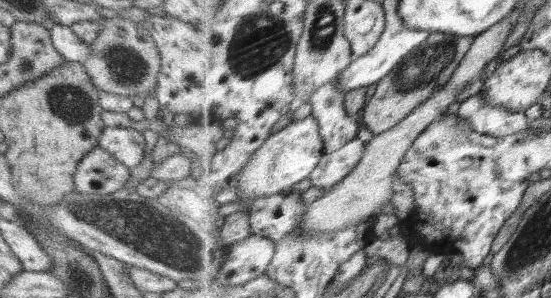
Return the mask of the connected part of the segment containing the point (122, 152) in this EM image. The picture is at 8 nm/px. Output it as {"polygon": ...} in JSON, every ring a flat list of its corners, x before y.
{"polygon":[[119,125,102,129,99,147,130,169,143,161,143,141,133,131]]}

